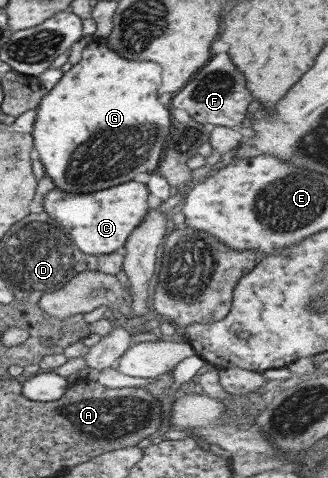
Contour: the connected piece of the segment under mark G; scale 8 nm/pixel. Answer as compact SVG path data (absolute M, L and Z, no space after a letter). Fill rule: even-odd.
M103 38L92 39L91 42L87 43L81 49L81 59L72 65L68 71L63 72L52 89L46 91L45 95L41 96L40 102L35 107L36 116L32 132L30 133L38 159L44 167L45 175L51 179L51 183L53 183L55 189L59 189L59 191L71 191L71 193L101 191L101 189L109 189L113 185L119 185L119 183L125 184L127 181L133 180L133 177L139 173L149 174L158 166L163 152L163 145L169 139L172 128L170 110L161 105L157 101L157 95L155 95L155 89L159 85L159 73L161 73L161 69L155 63L149 63L149 61L129 61L128 59L119 57L117 53L108 48Z

